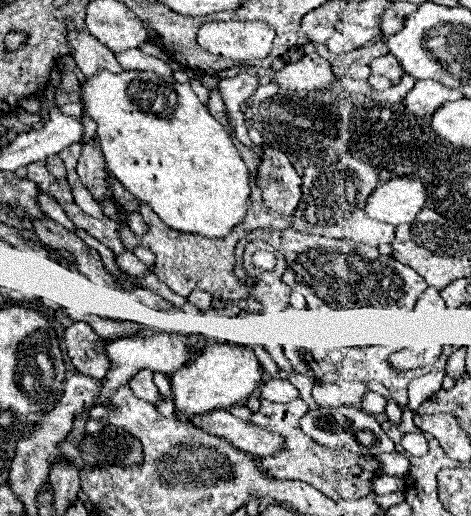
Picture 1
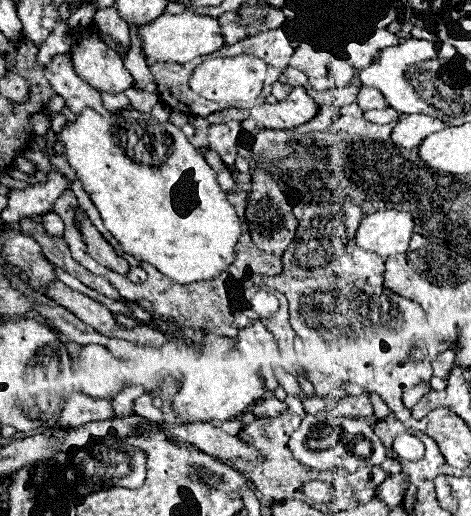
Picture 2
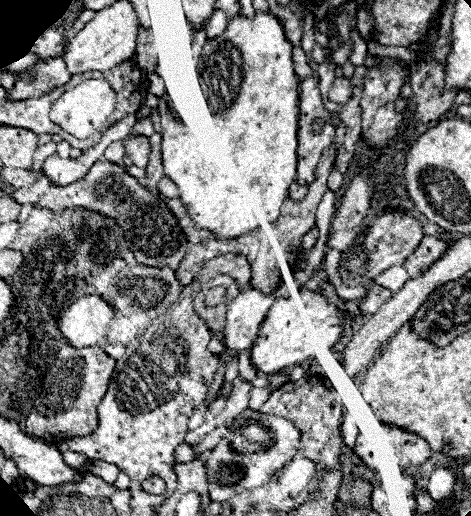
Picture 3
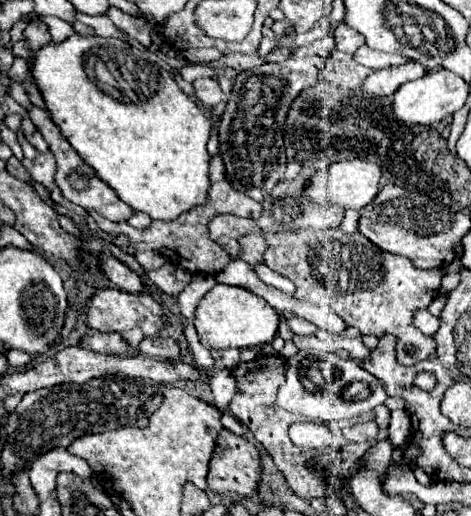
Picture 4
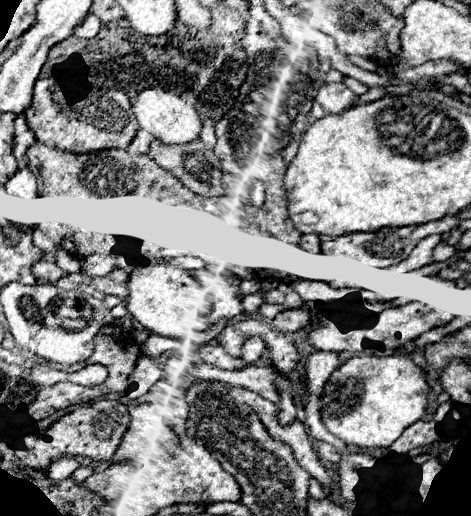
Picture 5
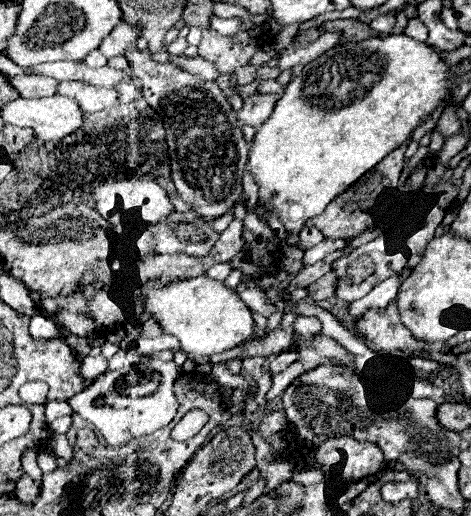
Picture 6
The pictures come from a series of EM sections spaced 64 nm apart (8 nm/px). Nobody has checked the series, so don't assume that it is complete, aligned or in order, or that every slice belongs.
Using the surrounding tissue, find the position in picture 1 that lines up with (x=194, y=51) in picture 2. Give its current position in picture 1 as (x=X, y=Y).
(x=205, y=9)

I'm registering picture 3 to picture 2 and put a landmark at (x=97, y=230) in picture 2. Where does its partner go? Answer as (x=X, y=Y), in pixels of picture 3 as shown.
(x=305, y=123)

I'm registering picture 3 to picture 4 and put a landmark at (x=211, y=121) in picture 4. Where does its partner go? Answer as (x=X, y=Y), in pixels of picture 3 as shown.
(x=161, y=177)

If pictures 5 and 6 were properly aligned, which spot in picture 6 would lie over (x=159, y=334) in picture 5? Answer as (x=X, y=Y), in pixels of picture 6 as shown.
(x=228, y=355)

